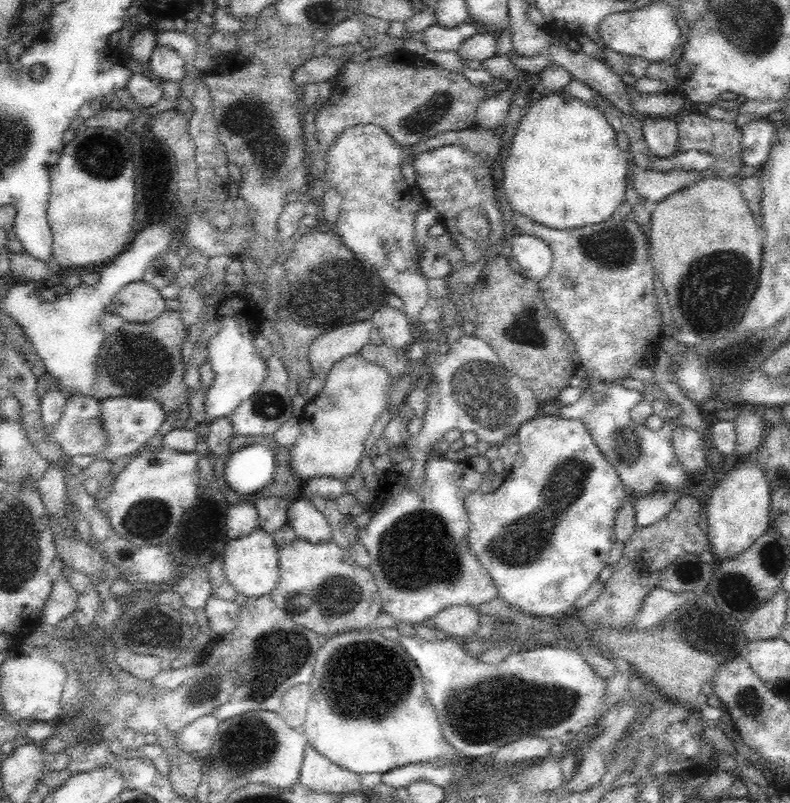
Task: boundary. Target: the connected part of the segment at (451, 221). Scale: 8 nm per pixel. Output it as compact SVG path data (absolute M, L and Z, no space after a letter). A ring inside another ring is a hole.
M446 145L420 152L414 156L413 164L416 169L416 185L422 191L424 202L432 204L432 207L440 211L441 222L445 224L447 235L452 237L454 244L463 253L463 263L477 262L485 256L486 247L504 240L504 222L502 212L500 212L500 207L504 204L498 200L498 192L495 190L495 181L490 174L490 167L476 161L468 149L458 145ZM478 207L486 213L491 226L486 246L464 238L456 226L455 218L462 211Z

